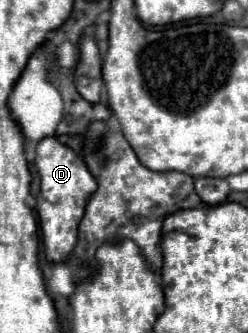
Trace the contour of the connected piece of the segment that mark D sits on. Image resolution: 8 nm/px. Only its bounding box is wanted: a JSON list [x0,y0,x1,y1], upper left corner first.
[34,137,96,263]

